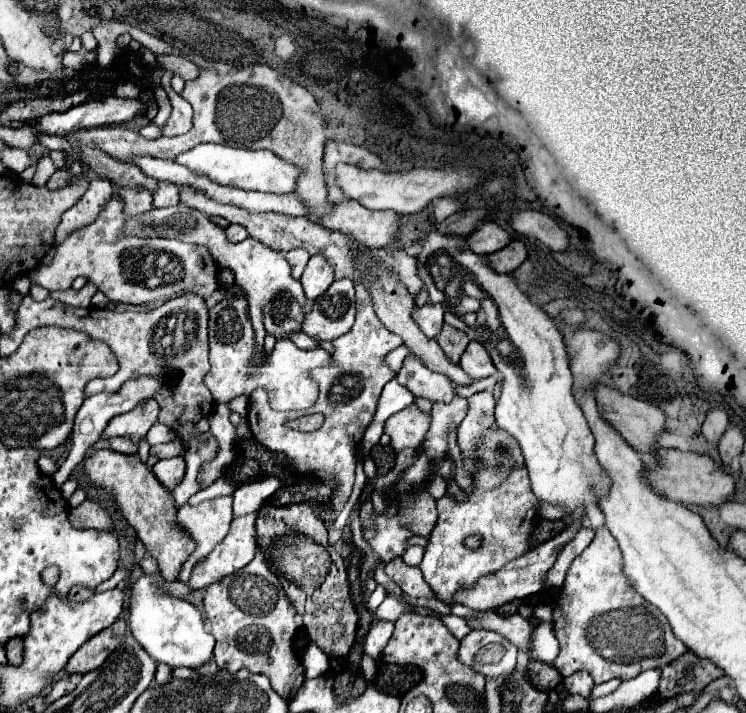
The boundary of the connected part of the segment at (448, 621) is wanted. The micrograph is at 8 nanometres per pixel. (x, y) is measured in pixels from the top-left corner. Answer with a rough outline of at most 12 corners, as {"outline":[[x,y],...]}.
{"outline":[[451,614],[440,618],[458,640],[471,631],[462,617]]}

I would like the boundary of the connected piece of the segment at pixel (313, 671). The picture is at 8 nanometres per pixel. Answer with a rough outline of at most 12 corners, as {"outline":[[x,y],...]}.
{"outline":[[310,643],[304,651],[306,677],[328,671],[328,657]]}

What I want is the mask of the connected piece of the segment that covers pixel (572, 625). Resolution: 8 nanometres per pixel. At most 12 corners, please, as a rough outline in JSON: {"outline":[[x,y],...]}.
{"outline":[[606,527],[552,621],[563,679],[626,681],[688,651]]}

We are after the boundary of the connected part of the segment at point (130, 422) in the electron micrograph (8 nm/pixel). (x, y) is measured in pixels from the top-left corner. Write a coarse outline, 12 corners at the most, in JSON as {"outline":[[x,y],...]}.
{"outline":[[140,401],[132,411],[112,417],[102,431],[110,437],[144,437],[160,407]]}

